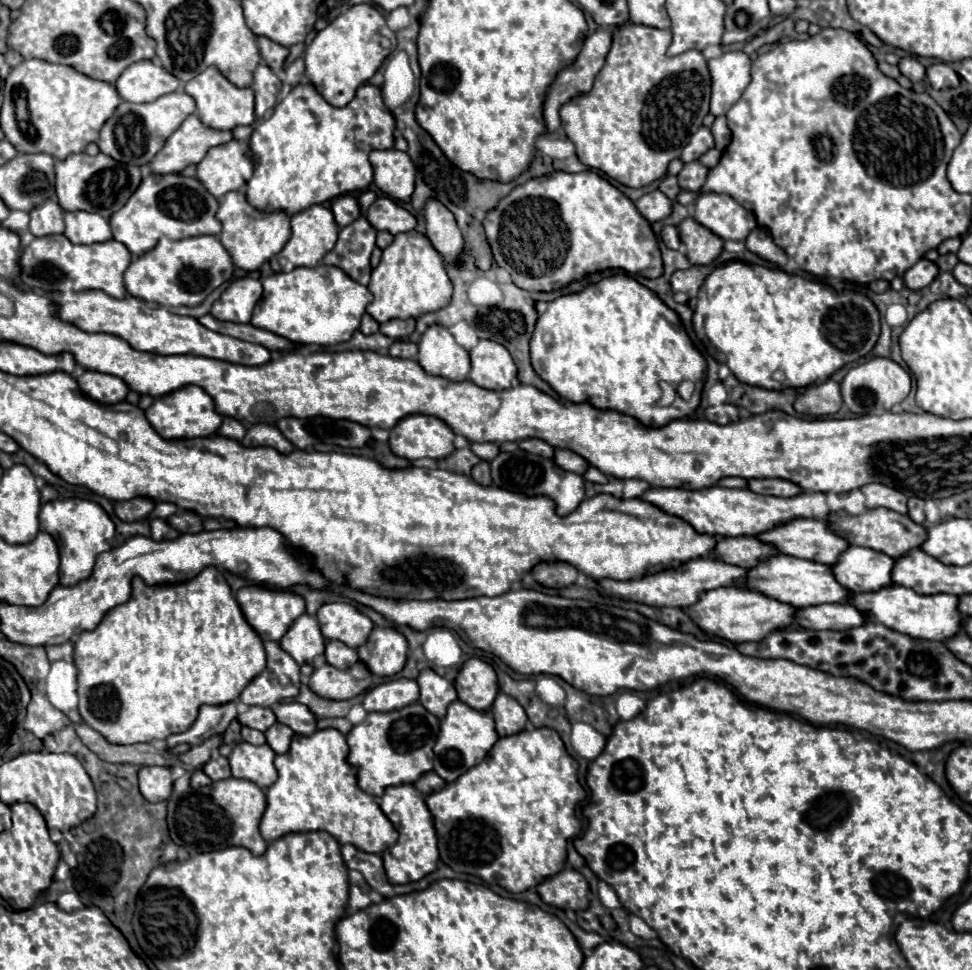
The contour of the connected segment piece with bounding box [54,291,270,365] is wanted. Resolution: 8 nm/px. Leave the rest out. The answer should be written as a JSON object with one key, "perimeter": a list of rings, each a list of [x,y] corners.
{"perimeter":[[[82,291],[82,293],[54,293],[54,301],[60,305],[60,317],[74,323],[82,331],[100,331],[118,335],[138,351],[158,355],[202,355],[238,365],[264,365],[270,359],[270,351],[264,345],[240,341],[222,333],[214,333],[200,325],[194,317],[174,315],[166,309],[148,307],[142,299],[114,299],[104,291]]]}

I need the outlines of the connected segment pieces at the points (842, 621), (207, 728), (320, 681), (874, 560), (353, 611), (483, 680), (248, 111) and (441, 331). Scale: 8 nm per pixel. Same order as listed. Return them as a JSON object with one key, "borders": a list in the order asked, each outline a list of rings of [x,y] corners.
{"borders":[[[[824,603],[824,605],[798,609],[796,623],[806,629],[812,629],[812,631],[818,631],[818,629],[848,631],[848,629],[866,625],[868,617],[854,605]]],[[[228,701],[222,705],[202,705],[194,725],[184,733],[168,737],[166,745],[168,747],[174,747],[178,743],[200,745],[202,741],[224,733],[234,719],[236,719],[236,701]]],[[[358,661],[356,665],[344,671],[332,665],[322,665],[314,669],[308,683],[308,687],[314,693],[320,693],[320,697],[328,697],[336,701],[352,699],[362,691],[366,691],[370,685],[372,685],[372,673],[362,661]]],[[[852,545],[840,555],[840,561],[832,565],[832,571],[852,593],[874,593],[892,587],[892,567],[892,557]]],[[[345,602],[324,603],[316,617],[326,639],[338,639],[352,649],[360,647],[374,627],[370,617]]],[[[470,657],[464,661],[454,687],[458,699],[478,711],[488,711],[498,693],[494,669],[478,657]]],[[[208,67],[184,85],[186,93],[196,101],[196,113],[204,125],[212,129],[234,129],[238,125],[252,125],[254,115],[254,93],[252,89],[240,89],[232,85],[216,67]]],[[[430,325],[420,343],[418,343],[418,363],[422,365],[422,369],[426,373],[432,373],[432,375],[442,375],[442,377],[448,377],[452,381],[464,381],[468,379],[468,373],[470,373],[470,357],[468,357],[468,351],[464,347],[460,347],[452,333],[442,327],[442,325]]]]}

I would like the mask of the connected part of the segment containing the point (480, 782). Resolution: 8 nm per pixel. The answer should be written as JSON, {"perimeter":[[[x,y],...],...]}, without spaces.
{"perimeter":[[[536,727],[500,737],[482,763],[426,797],[426,805],[434,817],[440,859],[458,873],[476,875],[488,885],[498,885],[510,893],[522,893],[538,885],[544,877],[556,875],[566,861],[566,841],[582,829],[576,807],[586,799],[586,791],[578,783],[576,771],[576,759],[566,753],[554,729]]]}

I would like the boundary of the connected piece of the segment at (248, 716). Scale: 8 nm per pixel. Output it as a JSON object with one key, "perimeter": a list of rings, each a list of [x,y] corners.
{"perimeter":[[[248,707],[244,713],[238,715],[238,723],[244,727],[266,731],[276,723],[276,715],[272,713],[272,709],[266,707]]]}

